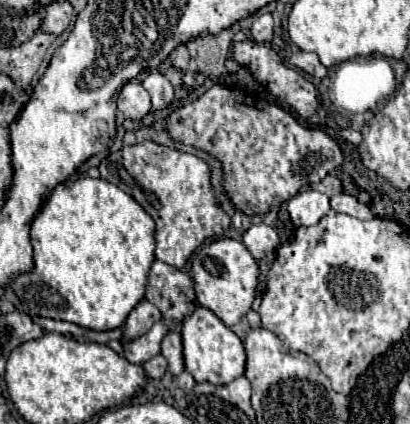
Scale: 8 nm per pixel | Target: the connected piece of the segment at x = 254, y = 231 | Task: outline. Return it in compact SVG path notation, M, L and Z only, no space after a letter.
M264 222L260 224L254 224L250 226L246 232L244 232L244 246L248 248L248 252L260 260L268 254L272 254L280 244L280 238L278 238L278 232L272 228L272 226L266 226Z

